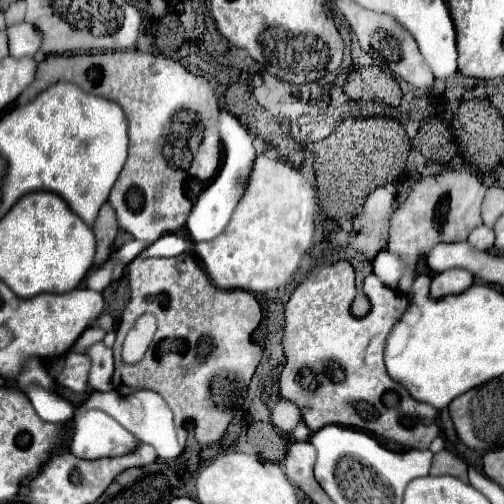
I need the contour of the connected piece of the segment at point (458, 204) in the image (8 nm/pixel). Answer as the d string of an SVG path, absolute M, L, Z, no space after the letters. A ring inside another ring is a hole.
M452 170L438 176L424 176L412 184L412 190L404 204L400 204L390 218L390 238L388 252L398 254L406 264L398 288L408 292L412 282L408 282L408 264L420 262L436 244L440 242L460 242L482 224L480 204L486 194L486 186L476 172Z

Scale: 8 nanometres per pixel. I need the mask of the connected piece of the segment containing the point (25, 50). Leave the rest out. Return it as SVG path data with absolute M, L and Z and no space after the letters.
M28 22L8 26L6 34L8 34L8 50L10 50L10 56L14 56L14 58L34 56L42 42L40 32Z

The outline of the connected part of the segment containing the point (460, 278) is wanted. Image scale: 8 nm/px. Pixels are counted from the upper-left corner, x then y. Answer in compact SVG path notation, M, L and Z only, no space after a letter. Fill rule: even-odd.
M452 268L452 270L446 270L446 272L432 276L430 294L432 294L432 298L460 294L460 292L468 290L468 286L472 286L472 284L474 284L474 276L468 274L468 270Z

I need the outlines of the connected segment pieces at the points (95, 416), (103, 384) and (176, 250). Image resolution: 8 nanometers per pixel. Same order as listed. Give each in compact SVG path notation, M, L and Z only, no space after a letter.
M74 406L72 430L72 452L78 458L120 456L128 454L128 450L134 450L138 444L132 434L100 410L80 412L80 406Z
M102 342L94 344L86 352L92 358L92 368L88 376L88 384L94 390L106 392L112 390L112 372L114 372L114 360L112 360L112 350L106 348Z
M164 234L140 256L178 256L178 254L194 254L194 242L182 238L180 234Z

